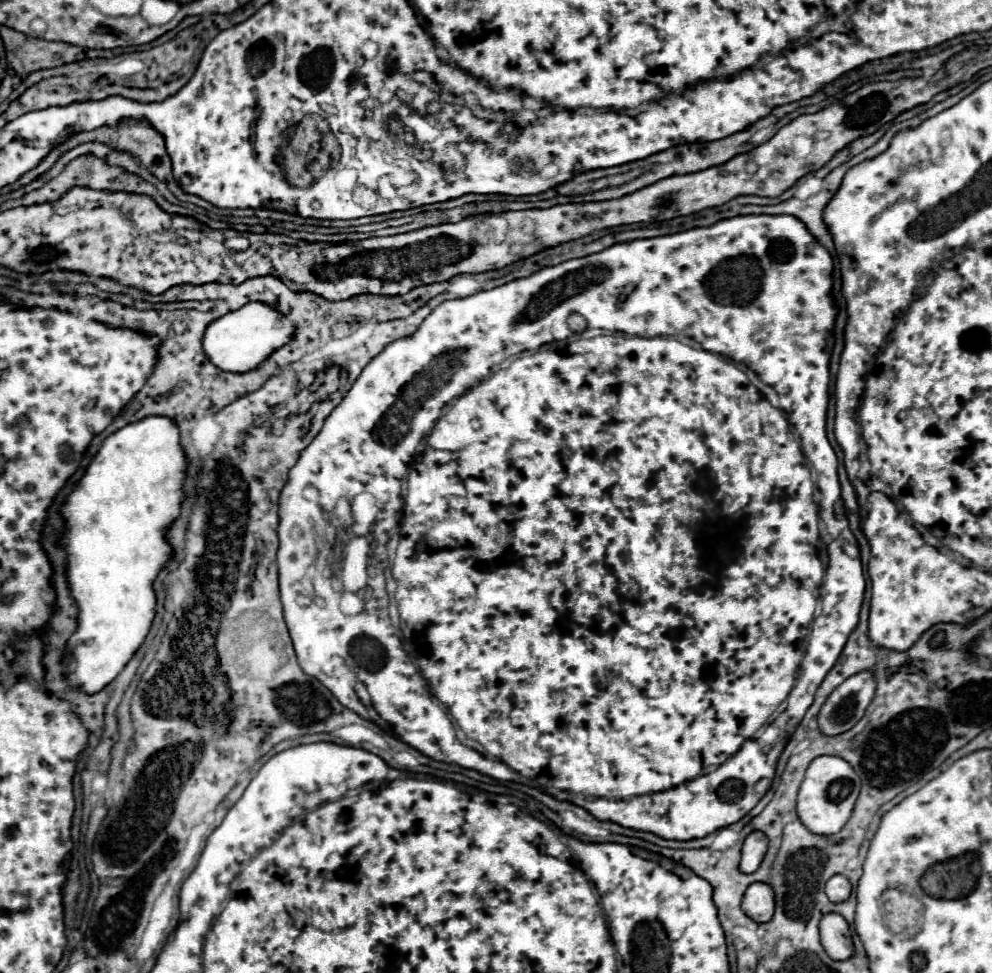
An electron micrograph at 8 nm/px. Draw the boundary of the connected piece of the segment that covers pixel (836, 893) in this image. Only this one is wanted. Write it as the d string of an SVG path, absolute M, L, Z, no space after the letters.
M834 875L828 883L826 883L826 895L832 903L842 903L850 897L852 885L844 875Z

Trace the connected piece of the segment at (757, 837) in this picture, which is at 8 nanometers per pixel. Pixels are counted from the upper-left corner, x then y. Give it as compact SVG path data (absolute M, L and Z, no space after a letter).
M752 831L742 847L742 861L740 861L742 873L754 873L764 861L766 851L768 851L768 837L762 831Z

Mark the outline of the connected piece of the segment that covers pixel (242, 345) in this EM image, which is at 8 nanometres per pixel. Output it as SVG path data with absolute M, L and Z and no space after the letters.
M252 301L238 311L232 311L216 321L212 321L206 329L204 335L204 353L210 357L210 361L220 367L222 371L232 371L232 373L248 373L258 369L276 349L284 347L286 343L292 341L296 333L296 323L278 313L278 309Z

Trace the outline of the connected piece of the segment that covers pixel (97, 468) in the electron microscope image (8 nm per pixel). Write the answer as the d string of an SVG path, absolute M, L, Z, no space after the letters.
M144 417L142 421L118 429L102 443L78 487L62 505L68 527L62 537L62 547L68 551L68 583L80 609L78 629L66 645L64 671L70 685L84 693L104 689L134 657L150 633L156 617L154 579L174 555L166 535L170 525L180 517L186 499L186 473L188 461L184 447L180 445L178 425L170 421L170 417Z

